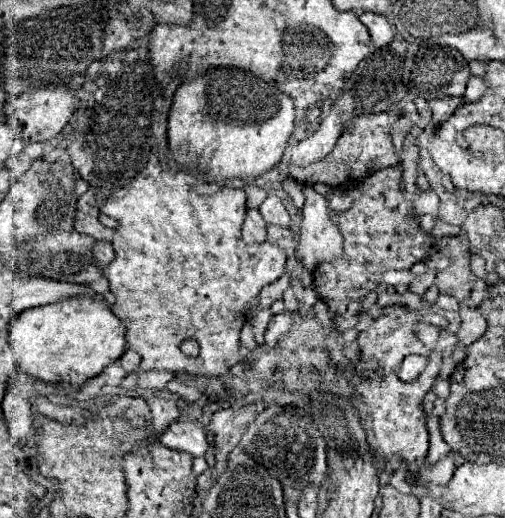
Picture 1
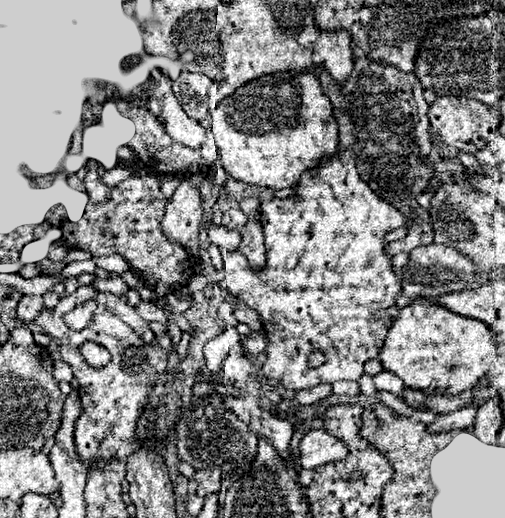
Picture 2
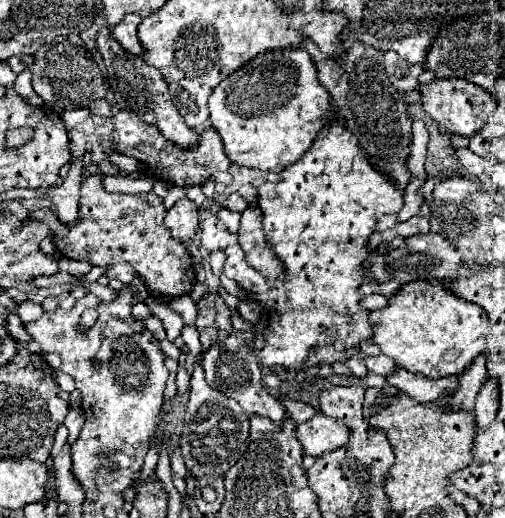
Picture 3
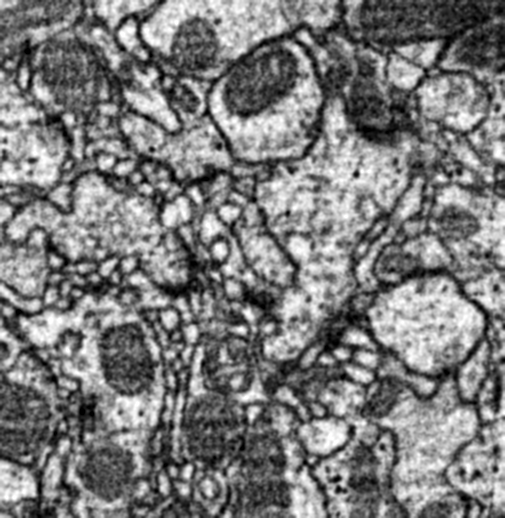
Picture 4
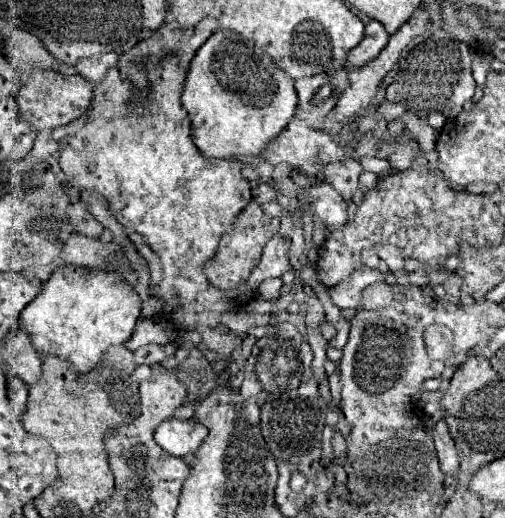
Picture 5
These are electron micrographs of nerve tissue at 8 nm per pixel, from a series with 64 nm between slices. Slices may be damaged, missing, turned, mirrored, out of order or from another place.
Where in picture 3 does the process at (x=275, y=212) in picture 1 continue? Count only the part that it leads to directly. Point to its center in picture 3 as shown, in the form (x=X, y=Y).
(x=234, y=203)

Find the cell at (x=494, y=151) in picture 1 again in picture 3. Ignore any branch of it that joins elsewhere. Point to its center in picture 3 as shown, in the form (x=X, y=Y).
(x=16, y=138)

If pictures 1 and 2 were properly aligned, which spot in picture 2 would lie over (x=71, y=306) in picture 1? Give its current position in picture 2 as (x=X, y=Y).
(x=434, y=319)

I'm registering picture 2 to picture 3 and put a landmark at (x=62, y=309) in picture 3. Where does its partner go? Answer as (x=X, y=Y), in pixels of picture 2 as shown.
(x=61, y=296)

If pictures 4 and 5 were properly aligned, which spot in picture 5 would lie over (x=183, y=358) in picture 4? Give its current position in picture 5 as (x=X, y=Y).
(x=321, y=358)

